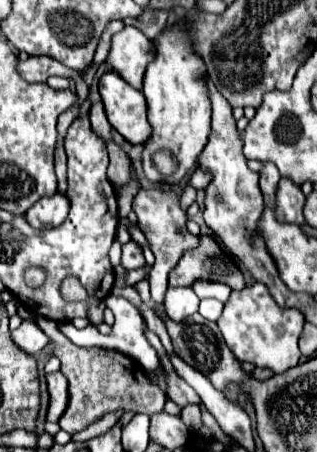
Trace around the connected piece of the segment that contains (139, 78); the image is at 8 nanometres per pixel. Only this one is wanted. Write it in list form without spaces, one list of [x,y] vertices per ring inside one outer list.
[[[125,25],[119,33],[113,35],[107,63],[131,87],[141,89],[145,67],[153,57],[155,57],[153,43],[139,29]]]

